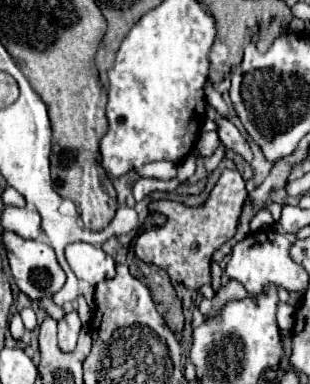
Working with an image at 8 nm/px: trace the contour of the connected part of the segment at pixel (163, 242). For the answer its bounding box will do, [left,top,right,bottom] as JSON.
[133,169,247,291]

